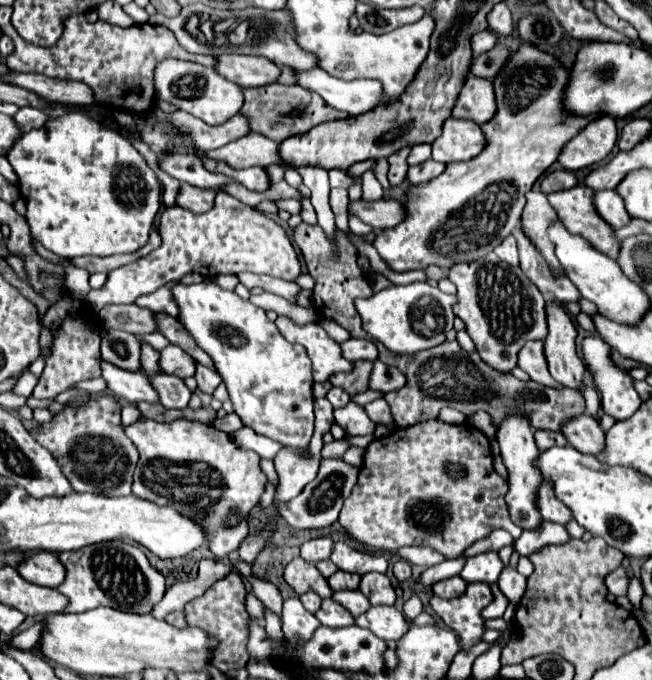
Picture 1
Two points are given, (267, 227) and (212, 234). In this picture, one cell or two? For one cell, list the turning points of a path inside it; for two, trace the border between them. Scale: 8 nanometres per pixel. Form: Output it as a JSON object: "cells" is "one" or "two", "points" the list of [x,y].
{"cells":"one","points":[[211,227]]}

